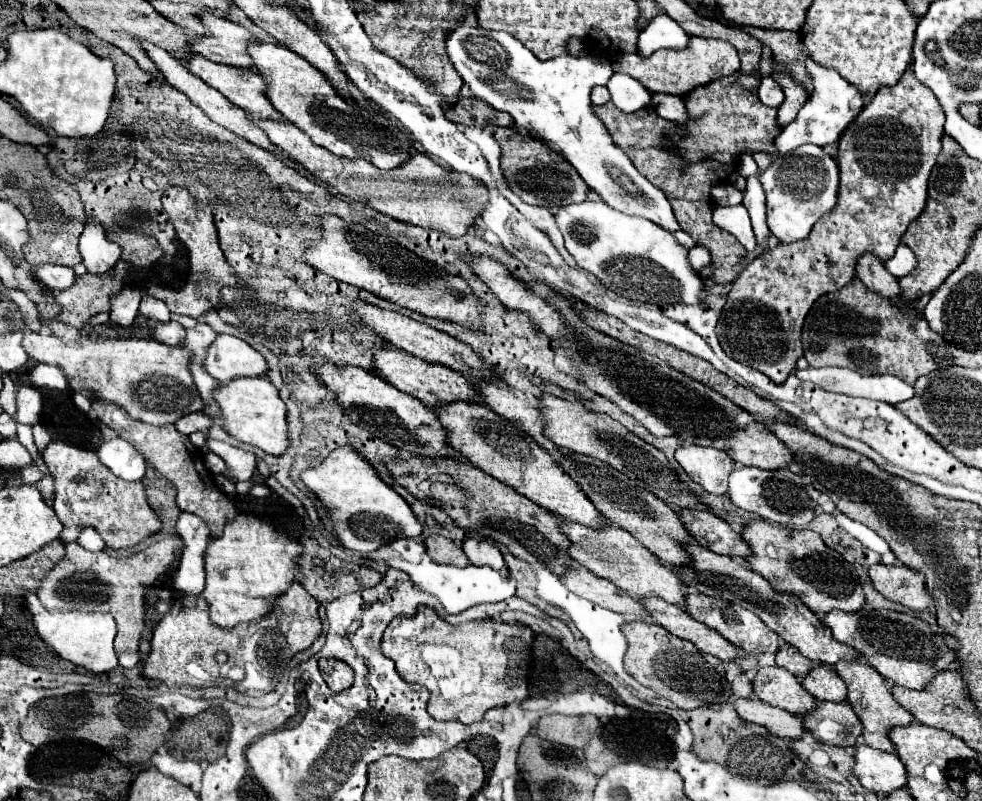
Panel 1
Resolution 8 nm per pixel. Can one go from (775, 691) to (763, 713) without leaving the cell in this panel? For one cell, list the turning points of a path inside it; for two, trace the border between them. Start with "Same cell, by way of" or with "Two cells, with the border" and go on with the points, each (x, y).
Two cells, with the border (755, 698), (762, 700), (767, 704), (771, 704), (771, 706), (782, 708), (787, 712), (796, 715), (801, 715), (802, 717)

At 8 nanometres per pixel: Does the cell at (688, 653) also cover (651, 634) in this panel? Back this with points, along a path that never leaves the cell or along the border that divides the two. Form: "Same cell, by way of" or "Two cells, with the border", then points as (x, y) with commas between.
Same cell, by way of (653, 643)

